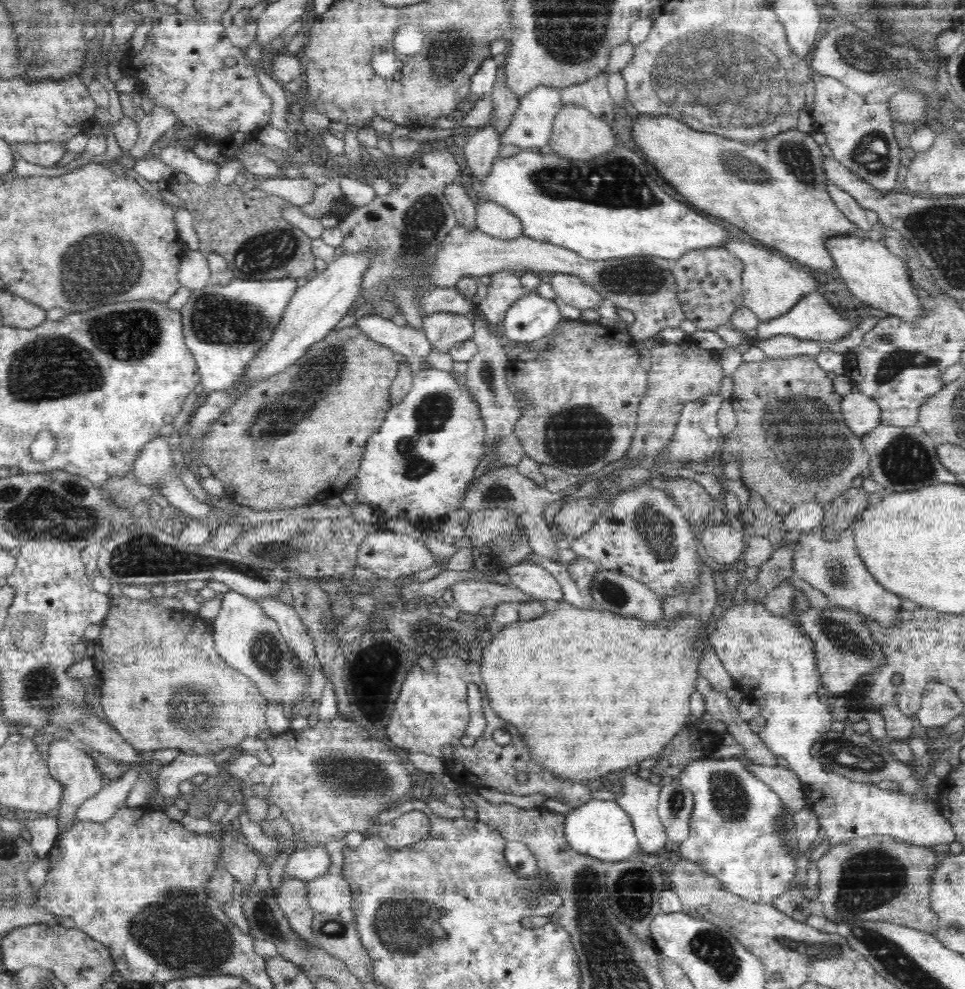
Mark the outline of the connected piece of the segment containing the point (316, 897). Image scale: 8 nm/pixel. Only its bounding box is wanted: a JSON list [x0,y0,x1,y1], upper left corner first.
[307,871,352,914]

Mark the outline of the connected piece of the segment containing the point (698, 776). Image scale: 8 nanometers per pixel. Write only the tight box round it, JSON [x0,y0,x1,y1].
[679,757,796,905]

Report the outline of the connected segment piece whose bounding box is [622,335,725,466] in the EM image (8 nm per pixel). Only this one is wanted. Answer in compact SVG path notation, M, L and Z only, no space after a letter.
M687 335L678 344L661 342L652 344L650 339L635 342L638 348L650 350L652 359L650 370L647 371L647 391L640 402L637 414L637 429L634 431L633 440L623 459L642 457L638 466L648 466L654 455L664 451L669 445L681 410L688 400L701 398L706 394L718 396L720 385L725 373L719 362L719 357L712 350L704 350L698 344L692 343L691 335Z

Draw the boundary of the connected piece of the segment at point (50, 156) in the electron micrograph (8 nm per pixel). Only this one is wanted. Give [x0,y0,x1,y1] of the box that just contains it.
[12,142,67,166]

